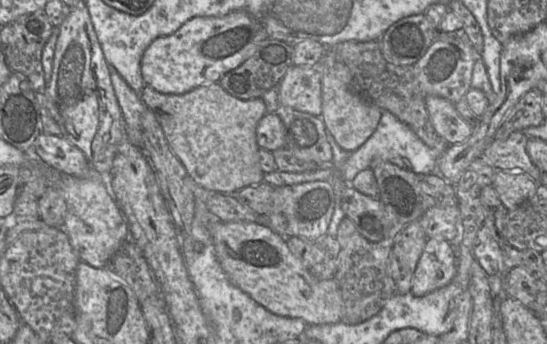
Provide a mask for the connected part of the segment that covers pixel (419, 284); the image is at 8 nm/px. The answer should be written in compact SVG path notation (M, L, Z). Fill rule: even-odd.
M428 238L413 276L412 294L425 296L445 287L454 278L457 259L450 242Z

